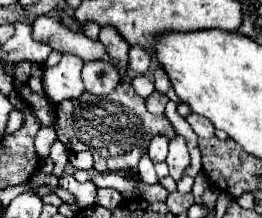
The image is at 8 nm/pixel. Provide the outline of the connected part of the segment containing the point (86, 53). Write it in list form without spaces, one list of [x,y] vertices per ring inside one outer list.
[[[39,16],[33,22],[33,38],[43,44],[49,44],[53,50],[61,54],[75,54],[83,58],[83,62],[95,62],[95,60],[107,62],[119,72],[121,80],[127,76],[127,68],[109,58],[105,46],[99,40],[91,40],[83,32],[73,32],[51,16]]]

